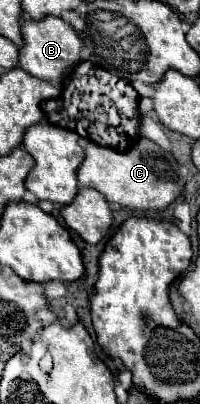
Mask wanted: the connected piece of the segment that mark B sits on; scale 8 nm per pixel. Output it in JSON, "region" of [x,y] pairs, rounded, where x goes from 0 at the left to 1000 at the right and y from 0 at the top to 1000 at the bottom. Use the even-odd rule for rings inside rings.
{"region":[[[230,40],[210,54],[110,45],[100,59],[110,59],[120,114],[100,124],[90,163],[110,163],[140,183],[240,198],[240,203],[290,203],[290,198],[320,198],[320,188],[340,188],[380,158],[400,158],[410,104],[380,84],[380,74],[350,59],[330,59],[310,45]]]}

